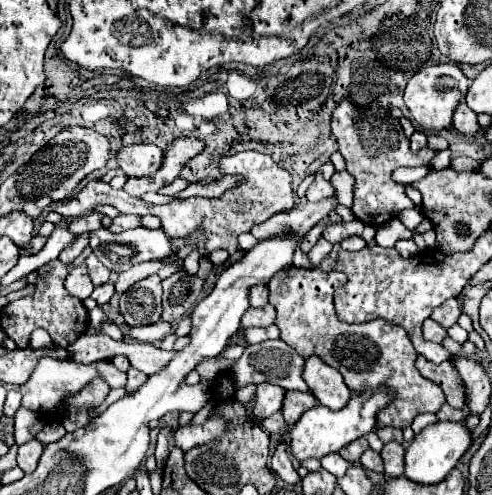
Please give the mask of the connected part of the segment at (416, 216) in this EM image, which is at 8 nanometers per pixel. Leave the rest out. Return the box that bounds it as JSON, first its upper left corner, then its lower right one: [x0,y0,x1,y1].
[399,207,423,229]

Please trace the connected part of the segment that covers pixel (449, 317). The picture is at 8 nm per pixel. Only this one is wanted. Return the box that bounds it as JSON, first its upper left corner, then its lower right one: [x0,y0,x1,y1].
[431,299,461,329]

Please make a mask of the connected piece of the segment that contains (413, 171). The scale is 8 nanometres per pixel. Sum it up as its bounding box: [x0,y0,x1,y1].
[392,166,430,184]

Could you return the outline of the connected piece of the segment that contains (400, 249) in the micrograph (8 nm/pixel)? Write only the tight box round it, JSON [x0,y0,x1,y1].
[395,239,419,257]

